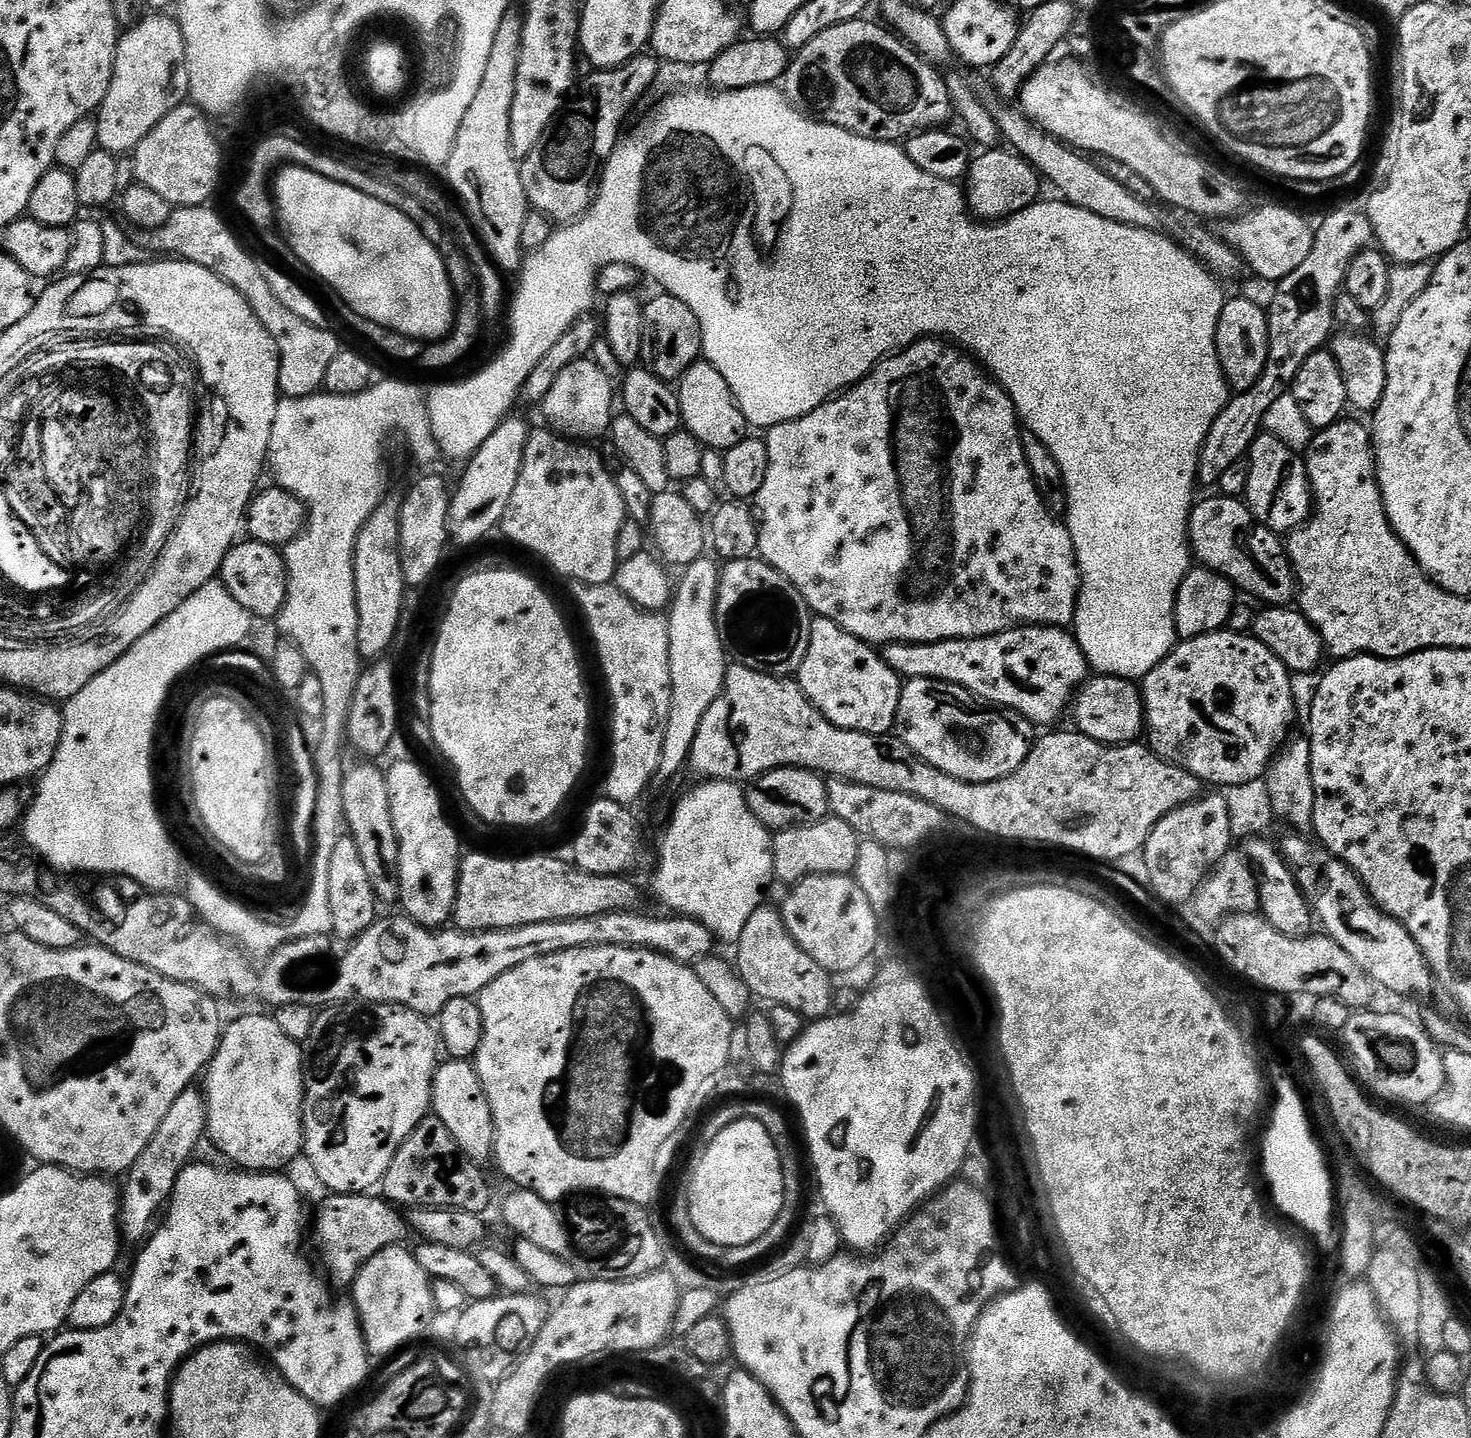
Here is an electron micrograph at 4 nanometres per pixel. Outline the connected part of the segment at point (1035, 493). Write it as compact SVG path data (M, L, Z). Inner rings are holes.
M921 338L891 356L887 360L881 360L875 370L866 378L862 378L859 384L835 395L822 406L818 406L810 414L806 414L797 420L782 422L778 426L767 429L768 453L770 454L770 466L766 466L766 482L762 482L762 490L754 498L754 508L758 513L759 536L757 549L759 559L765 560L771 568L778 570L778 574L786 577L796 587L796 592L801 601L807 604L816 616L830 618L842 630L854 634L865 644L883 646L886 644L933 644L939 640L972 640L975 636L993 636L1004 632L1008 628L1021 626L1047 626L1049 628L1067 629L1076 619L1076 600L1080 597L1080 567L1076 561L1074 542L1068 533L1067 523L1061 522L1053 516L1044 505L1040 497L1038 486L1034 486L1034 478L1030 474L1030 466L1026 462L1026 454L1022 450L1022 425L1016 415L1016 407L1012 405L1012 399L1008 393L996 383L991 375L986 374L979 360L969 353L961 350L955 343L945 342L940 338Z

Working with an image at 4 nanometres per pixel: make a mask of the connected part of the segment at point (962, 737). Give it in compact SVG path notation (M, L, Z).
M908 680L901 687L895 735L930 766L959 780L981 784L1014 774L1030 754L1034 725L1022 714L998 708L957 684Z

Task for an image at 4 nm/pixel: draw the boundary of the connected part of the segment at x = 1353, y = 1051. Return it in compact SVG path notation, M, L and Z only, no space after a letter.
M1353 1011L1342 1031L1344 1044L1356 1063L1358 1076L1360 1071L1359 1079L1373 1097L1397 1100L1400 1104L1431 1105L1448 1083L1444 1052L1416 1020L1414 1022L1410 1017L1399 1016L1396 1012L1372 1011Z

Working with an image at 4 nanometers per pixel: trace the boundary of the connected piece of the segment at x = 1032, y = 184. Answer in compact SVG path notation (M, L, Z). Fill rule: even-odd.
M996 146L975 157L966 177L966 199L973 217L984 222L1000 222L1041 199L1042 177L1017 152Z

